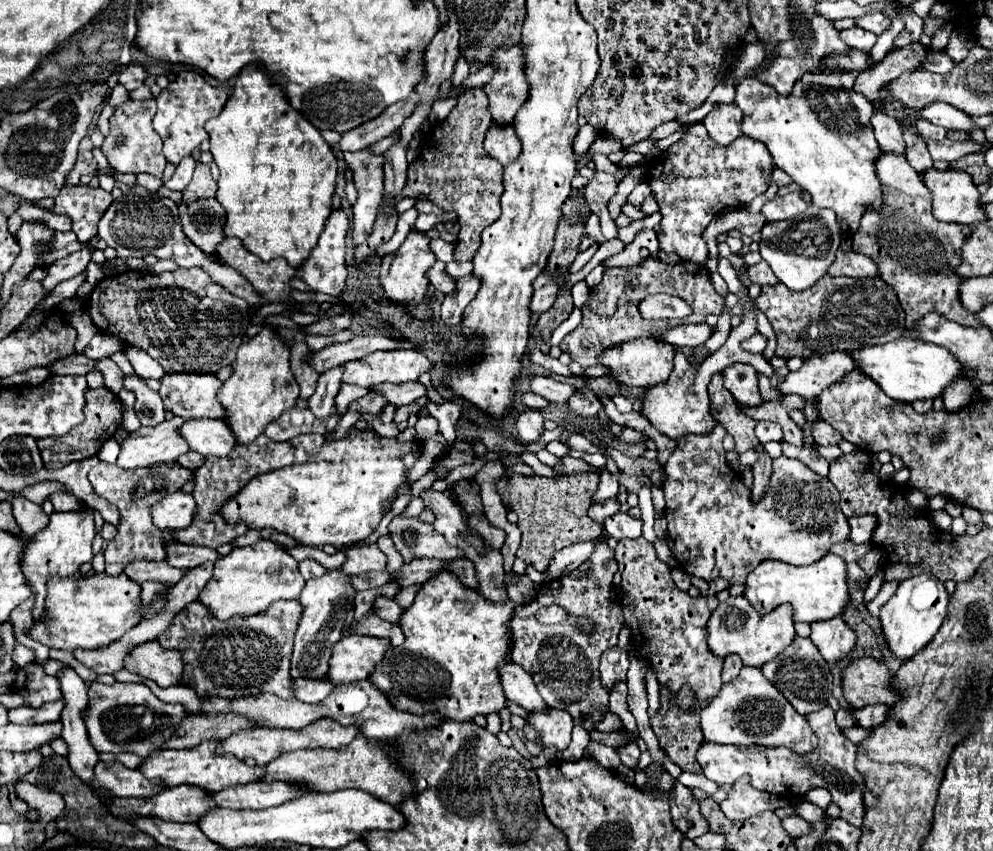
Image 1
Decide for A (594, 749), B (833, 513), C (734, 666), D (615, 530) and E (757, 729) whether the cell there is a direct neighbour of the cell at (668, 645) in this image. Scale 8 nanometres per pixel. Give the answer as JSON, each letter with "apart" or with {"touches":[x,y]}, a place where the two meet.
{"A":"apart","B":{"touches":[711,580]},"C":{"touches":[721,671]},"D":{"touches":[630,537]},"E":{"touches":[713,695]}}

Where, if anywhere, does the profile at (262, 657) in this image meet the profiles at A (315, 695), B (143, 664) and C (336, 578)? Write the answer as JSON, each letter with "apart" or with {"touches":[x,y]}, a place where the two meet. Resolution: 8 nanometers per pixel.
{"A":{"touches":[293,687]},"B":{"touches":[173,650]},"C":{"touches":[293,639]}}

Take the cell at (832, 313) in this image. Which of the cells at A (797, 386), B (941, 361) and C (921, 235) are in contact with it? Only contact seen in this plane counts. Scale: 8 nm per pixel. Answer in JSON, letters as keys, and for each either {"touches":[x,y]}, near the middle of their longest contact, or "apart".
{"A":{"touches":[826,352]},"B":{"touches":[876,344]},"C":{"touches":[896,297]}}

